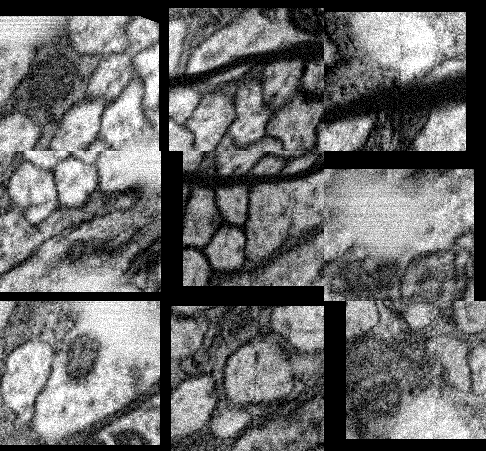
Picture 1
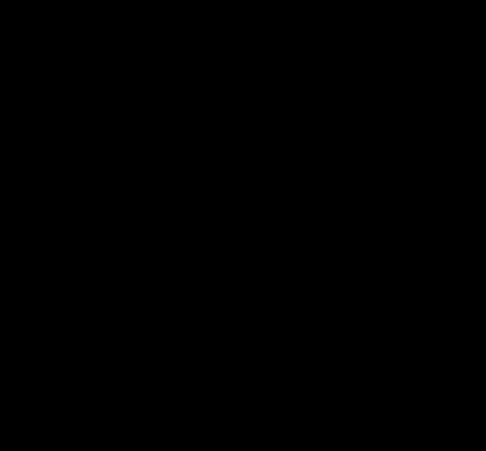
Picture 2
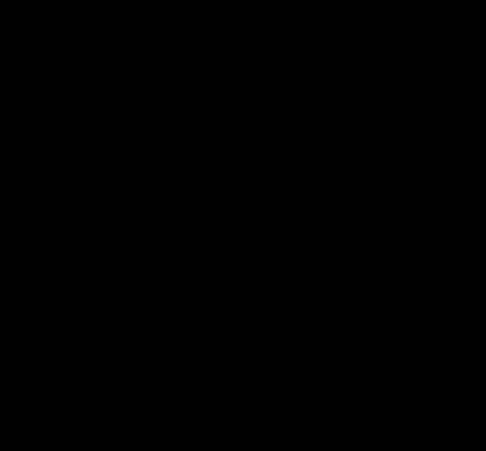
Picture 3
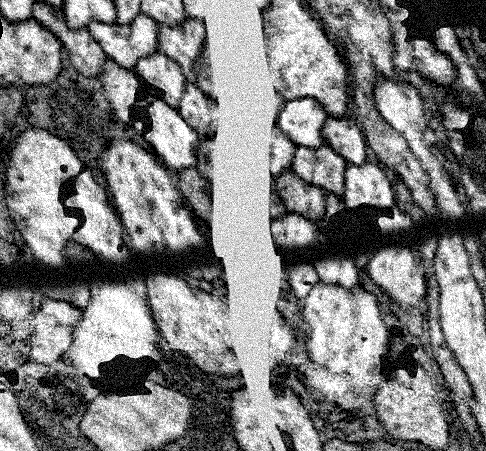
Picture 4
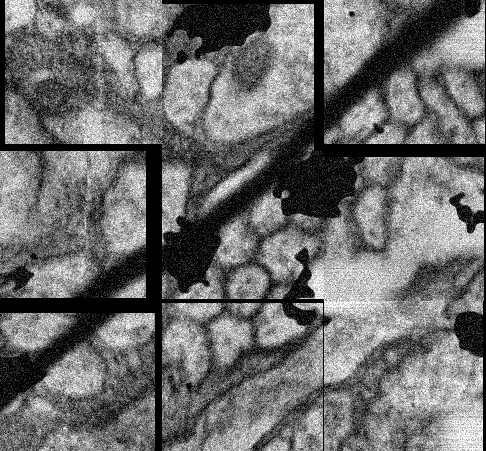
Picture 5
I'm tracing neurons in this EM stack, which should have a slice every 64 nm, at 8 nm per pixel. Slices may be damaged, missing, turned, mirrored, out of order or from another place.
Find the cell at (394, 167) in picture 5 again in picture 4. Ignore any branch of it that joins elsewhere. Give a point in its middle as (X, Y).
(206, 116)

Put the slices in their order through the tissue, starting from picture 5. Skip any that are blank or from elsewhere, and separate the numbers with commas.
5, 1, 4

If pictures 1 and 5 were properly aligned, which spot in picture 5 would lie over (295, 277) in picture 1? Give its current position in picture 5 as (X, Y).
(431, 302)

